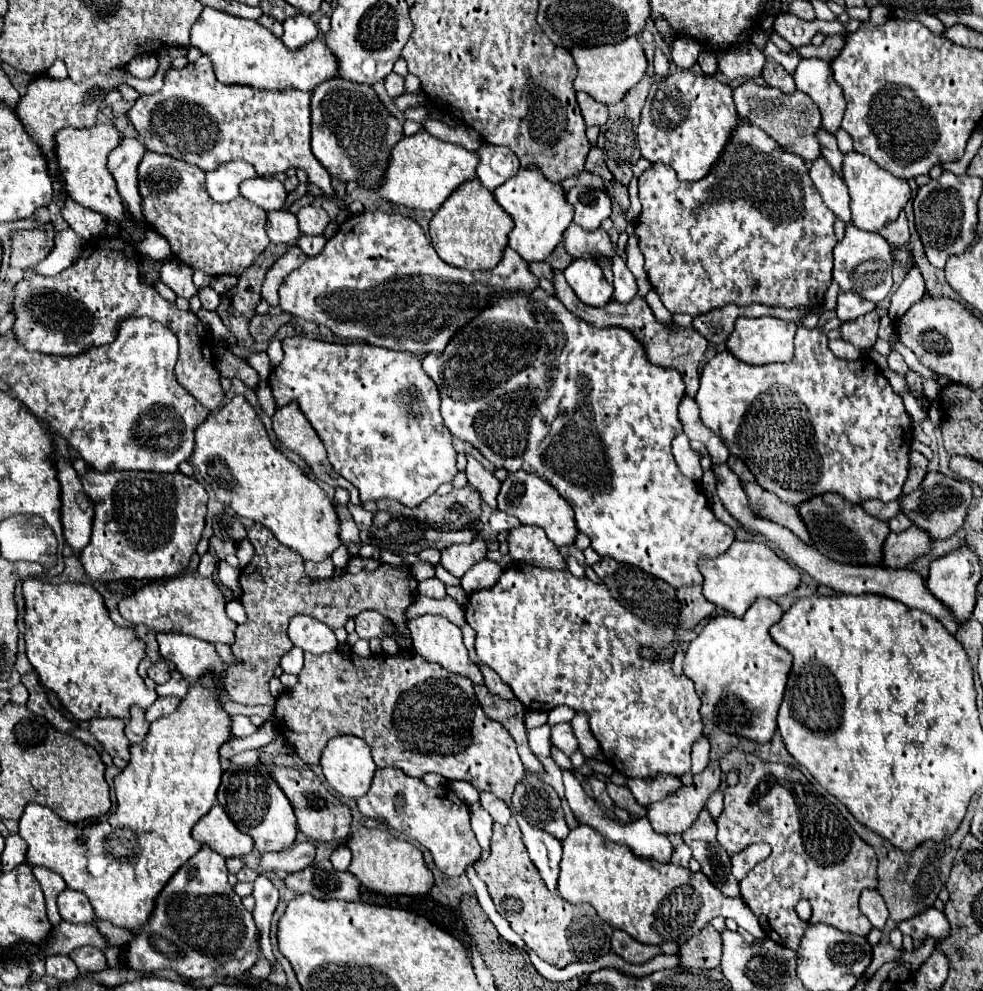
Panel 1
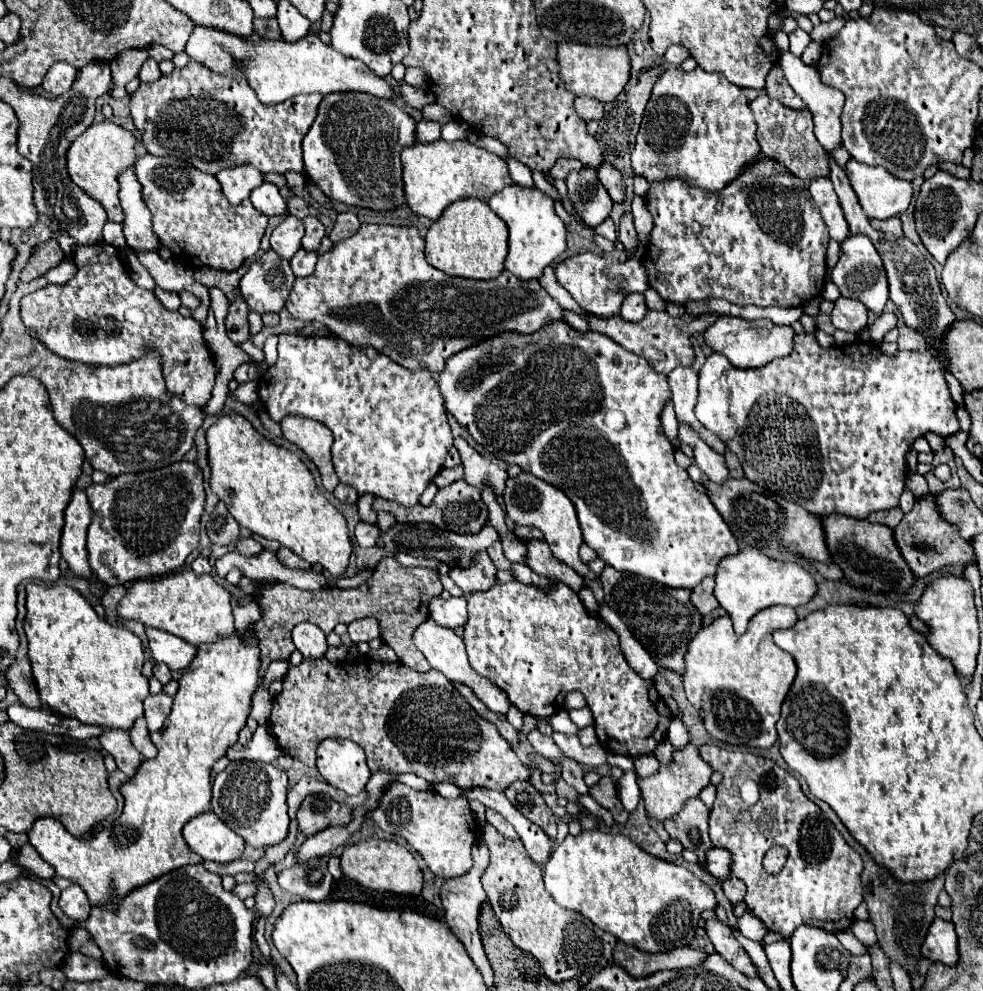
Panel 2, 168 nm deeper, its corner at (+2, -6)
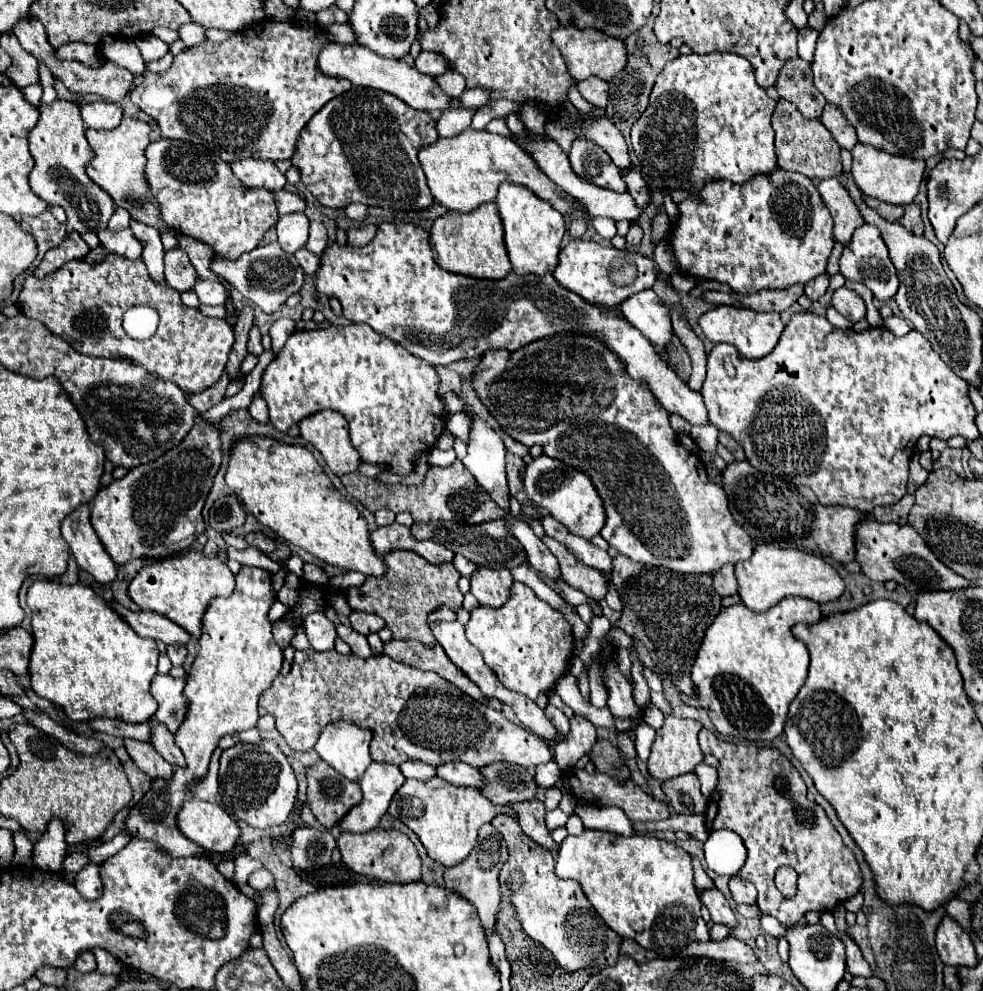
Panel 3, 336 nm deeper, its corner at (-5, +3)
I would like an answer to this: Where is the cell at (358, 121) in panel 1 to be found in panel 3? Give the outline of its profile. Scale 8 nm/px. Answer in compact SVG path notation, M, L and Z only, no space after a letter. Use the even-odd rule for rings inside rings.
M351 87L347 93L331 99L301 131L295 155L291 163L301 169L303 185L331 209L343 209L345 205L359 201L363 205L383 209L425 209L433 203L425 175L417 161L417 151L439 139L435 121L429 113L415 111L403 105L397 97L391 97L377 89Z

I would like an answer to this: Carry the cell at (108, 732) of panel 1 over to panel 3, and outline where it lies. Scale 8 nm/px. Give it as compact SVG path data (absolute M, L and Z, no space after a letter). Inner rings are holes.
M125 739L125 749L133 763L147 773L151 779L155 777L171 777L173 775L173 765L167 763L155 749L151 749L151 743L147 741L137 741L137 739Z

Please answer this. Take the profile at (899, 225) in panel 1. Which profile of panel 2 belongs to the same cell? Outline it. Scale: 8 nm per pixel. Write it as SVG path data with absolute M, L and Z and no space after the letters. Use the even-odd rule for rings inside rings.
M888 218L888 220L872 220L872 226L876 230L882 230L882 232L890 232L894 236L902 236L902 222L900 218Z

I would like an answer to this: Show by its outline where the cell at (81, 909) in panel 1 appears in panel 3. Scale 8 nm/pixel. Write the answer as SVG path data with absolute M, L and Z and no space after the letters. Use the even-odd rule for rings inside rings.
M85 865L77 875L75 875L75 889L79 891L79 895L87 901L93 901L95 897L101 897L103 885L101 885L101 877L99 877L99 867L95 865Z

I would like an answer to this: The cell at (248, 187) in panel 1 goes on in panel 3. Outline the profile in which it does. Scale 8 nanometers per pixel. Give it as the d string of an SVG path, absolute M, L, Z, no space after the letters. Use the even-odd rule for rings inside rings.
M287 189L275 191L273 197L275 197L275 203L277 203L279 215L295 213L295 211L303 211L303 209L305 209L305 201L303 201L299 195L295 195L295 193L287 191Z

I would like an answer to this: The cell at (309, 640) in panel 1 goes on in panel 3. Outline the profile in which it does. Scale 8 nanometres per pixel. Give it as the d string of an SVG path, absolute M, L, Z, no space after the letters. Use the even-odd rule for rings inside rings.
M311 613L305 619L305 635L315 651L333 649L333 641L337 639L333 623L323 613Z

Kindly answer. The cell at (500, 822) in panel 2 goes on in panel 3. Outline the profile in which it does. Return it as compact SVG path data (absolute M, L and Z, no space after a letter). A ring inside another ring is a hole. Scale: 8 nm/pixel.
M533 799L527 803L511 803L509 807L515 811L517 823L527 837L531 837L535 843L539 843L541 847L553 853L557 851L557 845L553 843L549 829L545 825L545 813L547 813L545 805L539 799Z

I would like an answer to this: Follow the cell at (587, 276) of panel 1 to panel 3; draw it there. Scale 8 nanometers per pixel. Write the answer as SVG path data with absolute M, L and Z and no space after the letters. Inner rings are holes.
M573 239L567 247L561 249L559 265L555 267L553 277L565 289L581 295L585 301L589 301L593 305L619 307L627 297L631 297L643 289L651 289L657 279L657 273L655 273L651 257L647 257L639 251L601 247L595 241Z

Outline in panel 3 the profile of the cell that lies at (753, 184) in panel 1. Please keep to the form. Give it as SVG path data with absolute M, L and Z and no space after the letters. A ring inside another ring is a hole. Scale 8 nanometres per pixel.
M779 167L769 175L755 175L743 184L727 180L707 183L699 197L677 203L677 211L667 241L673 247L679 273L727 283L735 293L757 293L761 289L779 291L795 283L805 285L825 273L833 249L833 219L817 187L809 177Z

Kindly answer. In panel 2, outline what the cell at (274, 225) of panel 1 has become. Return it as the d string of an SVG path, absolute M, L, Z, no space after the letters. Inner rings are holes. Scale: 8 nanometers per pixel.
M286 216L272 232L270 236L270 246L272 250L280 256L280 258L286 258L290 260L300 248L300 240L304 236L304 224L300 218L296 216Z

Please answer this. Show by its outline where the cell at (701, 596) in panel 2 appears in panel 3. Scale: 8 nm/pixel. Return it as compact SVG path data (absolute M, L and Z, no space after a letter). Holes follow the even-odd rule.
M725 565L723 569L713 573L713 589L715 589L715 593L719 593L719 597L731 597L737 593L733 565Z

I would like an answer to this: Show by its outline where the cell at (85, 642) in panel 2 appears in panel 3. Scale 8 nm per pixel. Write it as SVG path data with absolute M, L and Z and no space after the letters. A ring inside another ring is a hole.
M35 581L27 593L27 605L33 611L33 651L31 685L39 697L45 697L65 709L73 721L93 717L111 717L127 723L145 723L157 711L157 701L149 693L149 683L157 673L157 645L153 639L139 637L113 607L87 585L65 585L57 581Z

